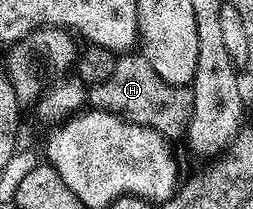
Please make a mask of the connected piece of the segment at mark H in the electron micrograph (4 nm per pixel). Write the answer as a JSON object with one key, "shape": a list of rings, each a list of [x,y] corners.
{"shape":[[[143,53],[121,54],[114,65],[114,73],[110,73],[110,77],[97,87],[88,87],[86,99],[95,110],[116,115],[138,127],[148,127],[169,141],[185,138],[188,122],[194,113],[191,90],[188,87],[171,87],[162,81]]]}

